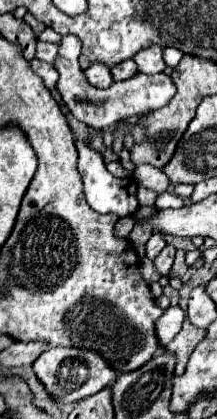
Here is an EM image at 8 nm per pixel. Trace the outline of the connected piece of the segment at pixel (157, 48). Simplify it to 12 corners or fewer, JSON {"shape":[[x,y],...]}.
{"shape":[[151,45],[133,57],[141,73],[163,73],[163,47]]}

